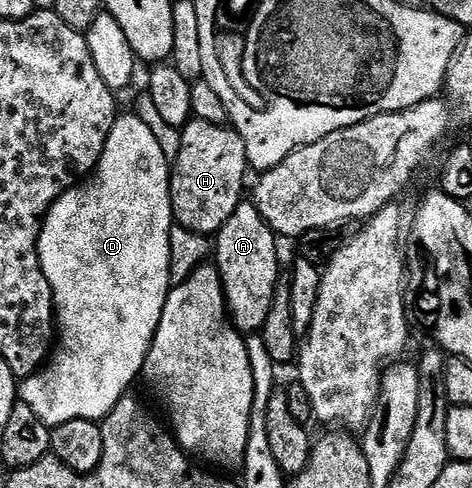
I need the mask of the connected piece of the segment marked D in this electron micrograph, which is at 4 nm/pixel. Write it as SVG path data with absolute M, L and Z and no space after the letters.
M136 114L120 115L111 127L93 178L61 194L43 218L39 261L53 290L57 339L43 367L22 381L21 400L48 426L73 419L103 421L122 396L128 395L127 387L140 379L167 293L173 287L169 274L171 176L172 165L161 152L153 131Z

